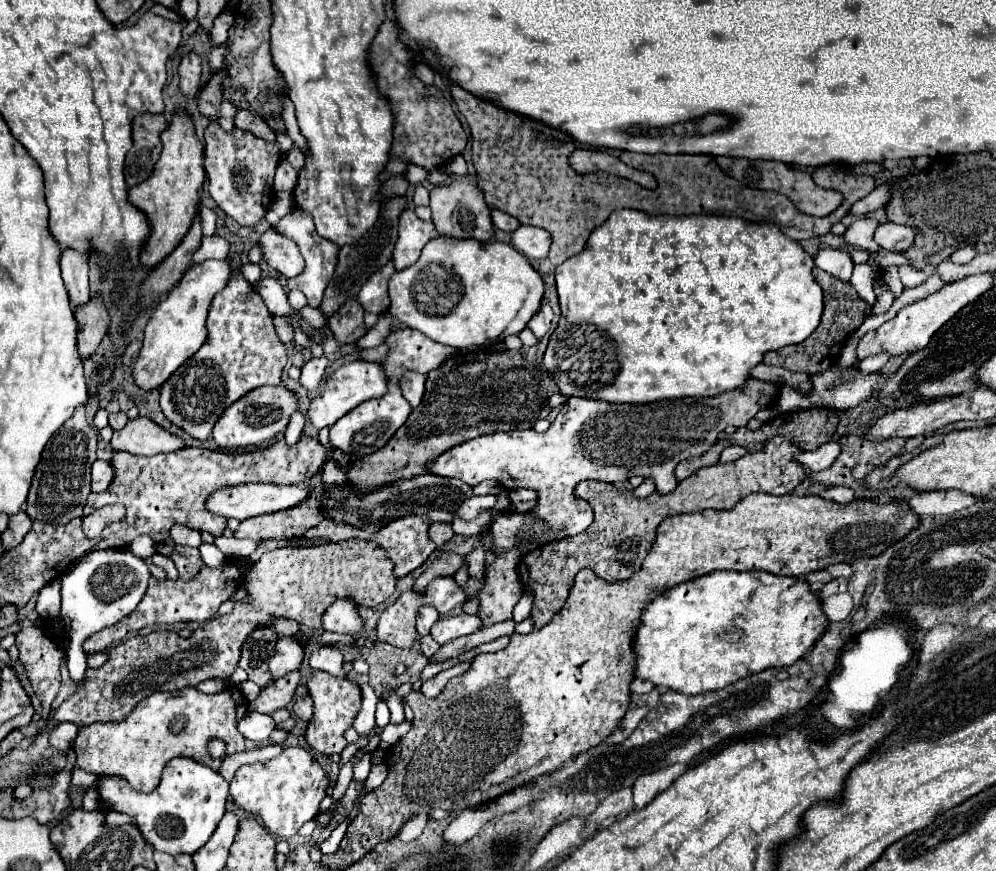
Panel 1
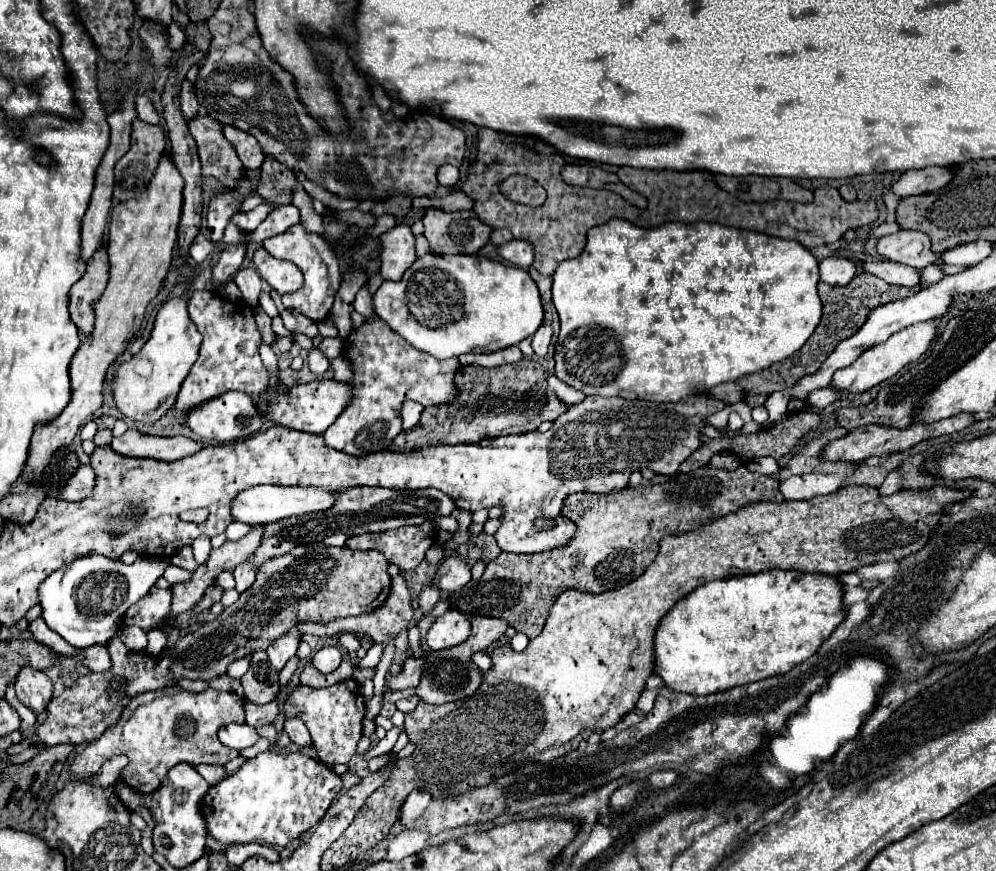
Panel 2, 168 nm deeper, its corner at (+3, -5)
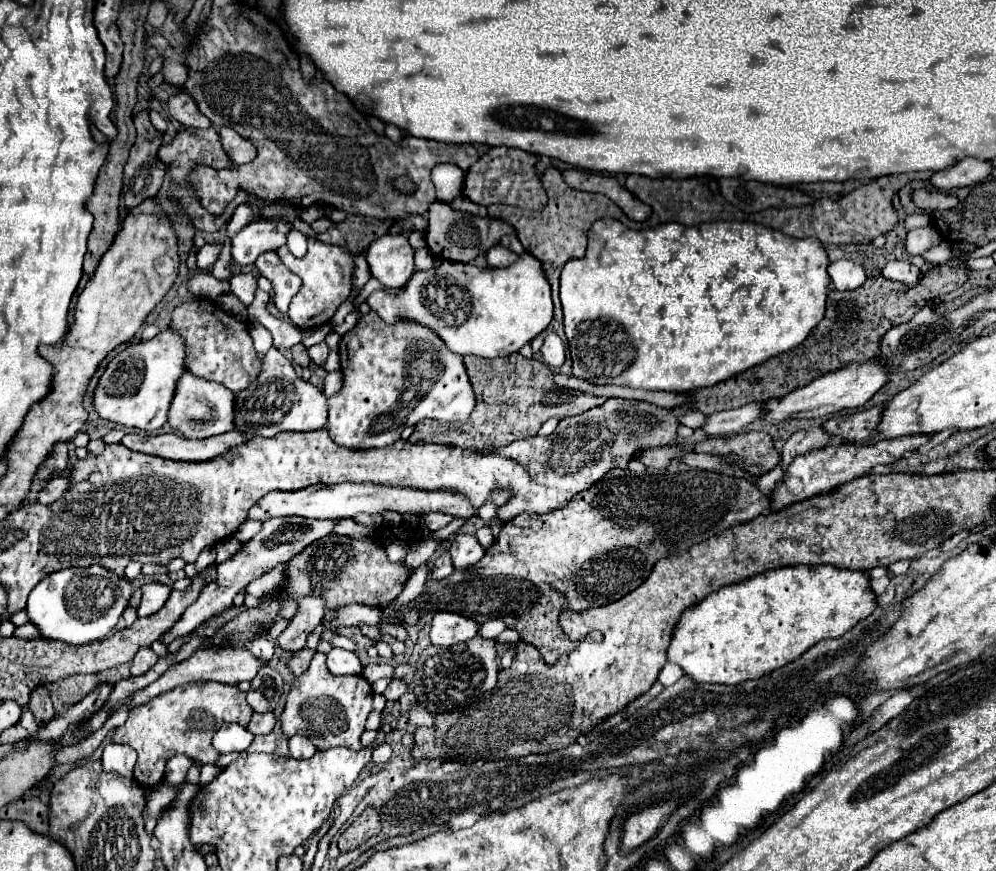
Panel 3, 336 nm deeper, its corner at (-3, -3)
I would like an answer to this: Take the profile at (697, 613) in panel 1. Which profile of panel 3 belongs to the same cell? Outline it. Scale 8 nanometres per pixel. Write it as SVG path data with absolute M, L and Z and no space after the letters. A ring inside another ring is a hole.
M795 565L771 569L733 587L723 587L705 601L689 607L675 627L669 645L669 661L681 665L681 669L697 683L737 685L791 663L821 639L841 637L861 619L871 615L873 607L877 607L877 599L871 589L869 575L863 571L837 569L833 565Z

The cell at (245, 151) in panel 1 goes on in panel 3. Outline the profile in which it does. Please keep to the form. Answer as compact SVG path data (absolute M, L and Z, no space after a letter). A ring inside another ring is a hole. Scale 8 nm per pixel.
M205 245L199 253L197 253L197 267L200 269L205 269L209 265L213 265L219 257L219 249L221 245Z

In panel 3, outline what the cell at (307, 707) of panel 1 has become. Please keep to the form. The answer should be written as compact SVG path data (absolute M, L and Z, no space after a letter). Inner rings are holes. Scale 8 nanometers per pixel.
M301 735L289 739L289 755L293 759L309 759L315 755L315 751L317 749L313 747L313 743L309 743L309 739L305 739Z

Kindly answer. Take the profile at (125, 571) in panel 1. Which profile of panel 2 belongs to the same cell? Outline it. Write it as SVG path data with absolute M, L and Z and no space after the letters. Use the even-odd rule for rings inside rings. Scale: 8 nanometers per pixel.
M95 555L81 557L43 581L39 587L39 605L43 607L41 617L69 645L85 647L93 643L107 643L119 631L119 621L123 621L125 611L149 593L169 563L171 561L167 557L147 559L143 555L131 565L107 559L105 567L95 573Z

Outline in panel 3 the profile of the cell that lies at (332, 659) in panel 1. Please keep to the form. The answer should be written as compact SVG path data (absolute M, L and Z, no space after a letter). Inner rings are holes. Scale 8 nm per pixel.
M331 649L327 653L327 667L333 675L361 675L361 659L345 649Z

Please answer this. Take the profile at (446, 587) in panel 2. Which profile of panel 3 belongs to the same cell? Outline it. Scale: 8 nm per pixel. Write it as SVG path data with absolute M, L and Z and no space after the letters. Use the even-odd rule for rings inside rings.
M459 533L459 535L453 537L449 553L451 553L455 569L457 571L465 571L465 569L473 567L485 555L485 549L481 547L481 543L477 541L475 535Z

